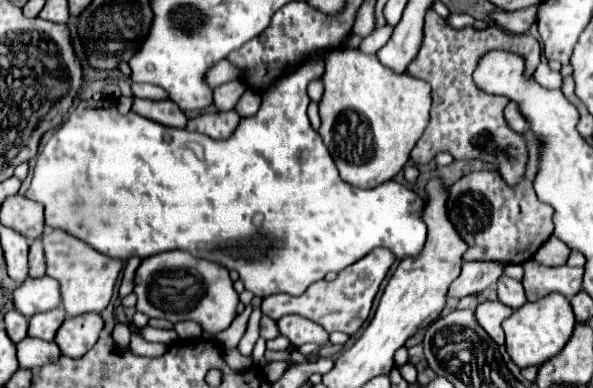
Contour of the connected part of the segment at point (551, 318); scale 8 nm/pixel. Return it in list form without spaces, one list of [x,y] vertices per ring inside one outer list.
[[[548,294],[542,300],[528,302],[522,308],[514,310],[514,314],[502,322],[502,328],[506,332],[506,352],[518,368],[542,366],[564,348],[572,336],[574,326],[576,318],[570,300],[560,294]]]

